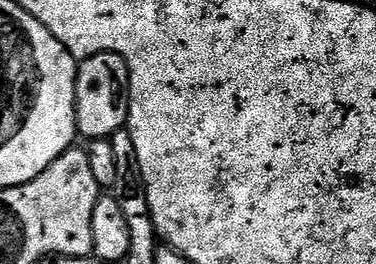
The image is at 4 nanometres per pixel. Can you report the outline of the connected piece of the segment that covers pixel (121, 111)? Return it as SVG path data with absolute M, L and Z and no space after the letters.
M100 53L84 58L77 66L77 131L85 139L109 139L115 131L126 128L129 120L129 72L118 53Z

